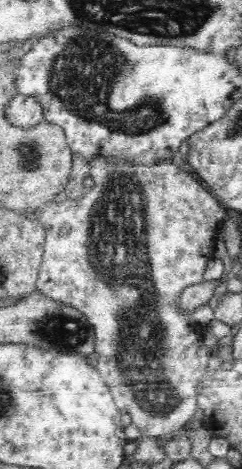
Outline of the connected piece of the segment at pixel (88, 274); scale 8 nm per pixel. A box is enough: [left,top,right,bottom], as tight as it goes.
[35,153,226,438]

